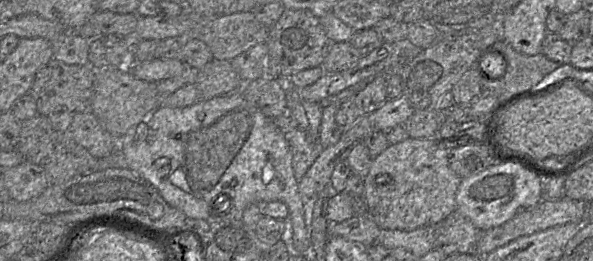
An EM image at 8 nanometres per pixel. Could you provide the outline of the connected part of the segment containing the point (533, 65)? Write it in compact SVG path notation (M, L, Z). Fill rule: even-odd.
M502 38L488 50L501 52L507 61L506 72L501 78L489 80L481 77L482 89L492 90L499 98L498 102L514 93L531 89L560 67L558 62L541 52L536 55L520 53Z

